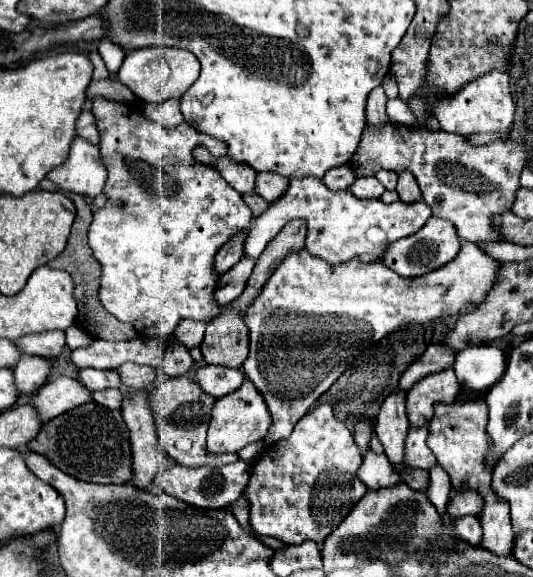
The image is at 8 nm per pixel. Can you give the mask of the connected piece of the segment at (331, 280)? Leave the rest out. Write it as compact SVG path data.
M462 242L462 248L452 262L416 278L402 278L382 262L360 262L356 258L342 266L330 266L326 260L312 256L308 250L286 256L258 298L252 302L250 310L244 314L244 322L250 330L250 354L242 368L250 382L264 396L272 414L272 426L264 440L272 444L288 438L294 430L294 424L338 380L342 374L342 362L346 364L346 360L356 360L356 356L406 324L428 324L438 318L458 316L470 306L480 306L486 300L490 288L496 284L500 266L502 262L488 256L484 250L470 242Z

